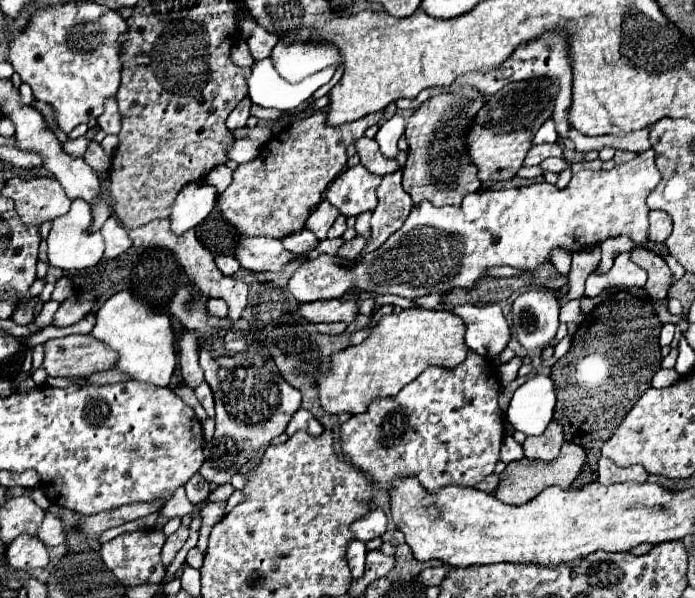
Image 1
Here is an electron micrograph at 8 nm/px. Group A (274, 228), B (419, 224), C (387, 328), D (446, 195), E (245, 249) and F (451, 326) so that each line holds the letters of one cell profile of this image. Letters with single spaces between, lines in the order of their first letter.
A
B
C F
D
E

